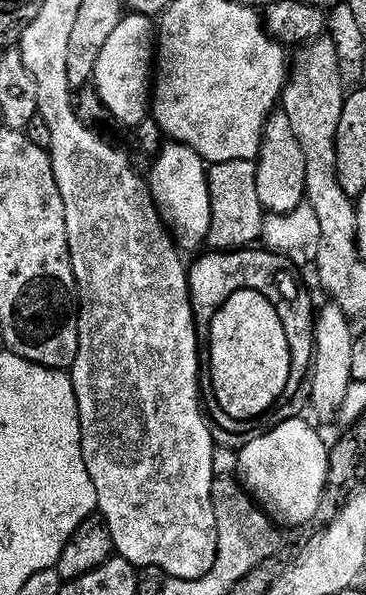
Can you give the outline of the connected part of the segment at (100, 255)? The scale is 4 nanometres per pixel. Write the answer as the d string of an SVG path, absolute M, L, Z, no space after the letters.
M33 21L22 32L20 48L24 55L24 63L28 63L28 71L32 71L32 79L36 79L36 91L40 91L38 116L48 123L48 131L52 131L52 143L49 147L50 162L56 175L56 183L60 187L60 199L64 199L64 219L68 227L68 247L72 267L78 284L78 296L82 307L80 317L80 351L76 355L76 363L72 370L74 390L78 400L78 414L82 424L82 450L84 461L88 467L88 475L92 475L92 483L98 496L97 512L108 523L114 539L117 556L132 563L135 567L156 567L167 578L200 579L212 571L218 558L218 513L214 509L214 450L216 442L210 434L210 425L202 414L202 389L198 386L198 328L194 326L194 312L190 302L190 274L183 254L174 243L174 238L167 229L158 208L154 206L154 196L150 194L150 186L122 153L117 153L106 141L101 141L99 134L93 129L84 127L74 110L74 93L68 81L68 47L72 27L76 21Z

